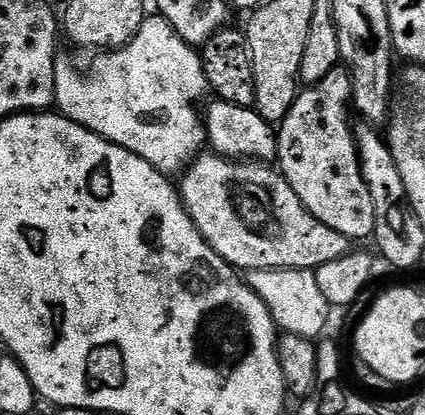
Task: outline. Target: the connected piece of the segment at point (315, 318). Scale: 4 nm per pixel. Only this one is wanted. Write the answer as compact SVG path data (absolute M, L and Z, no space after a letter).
M269 268L267 272L248 272L246 283L270 310L272 320L281 333L315 341L328 324L330 306L318 287L316 273L310 268Z

